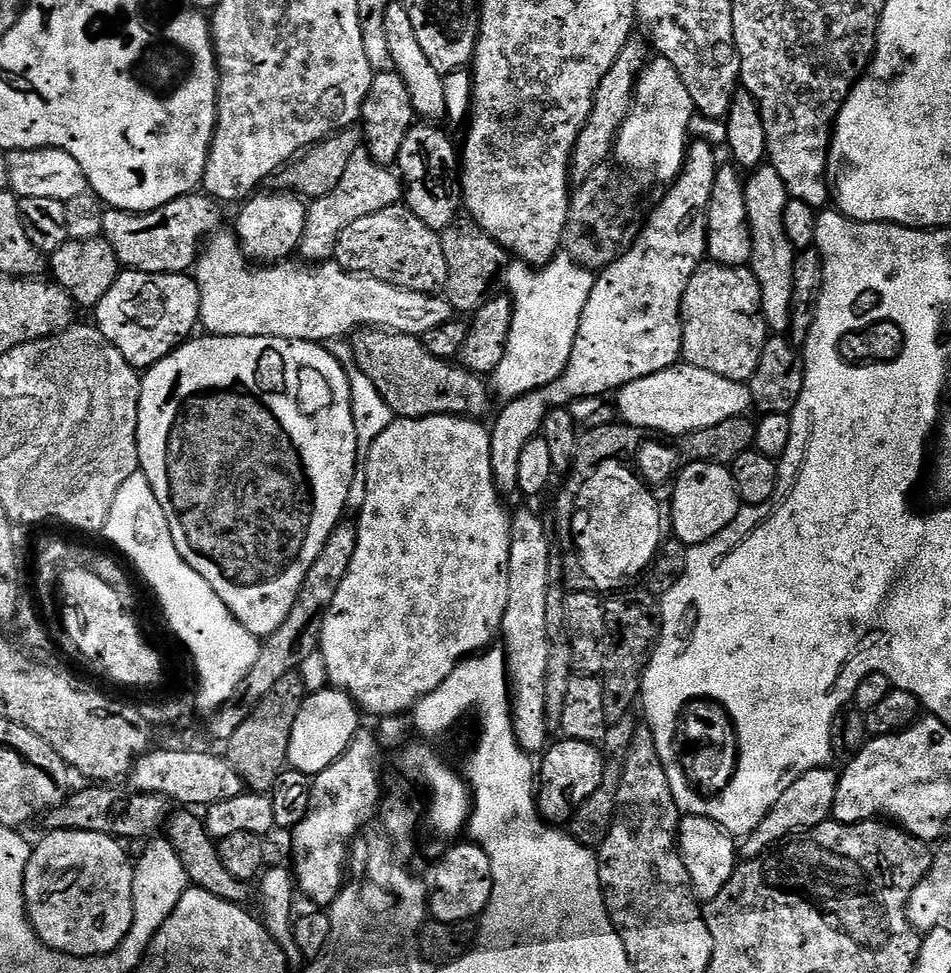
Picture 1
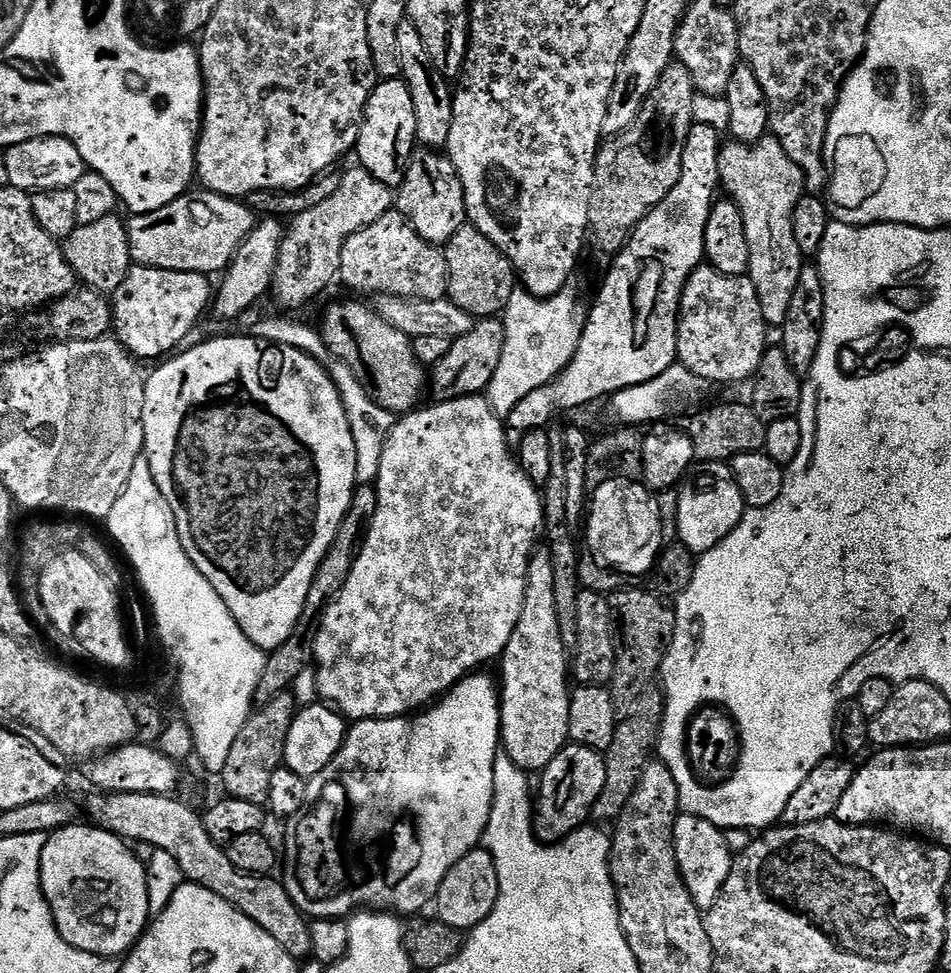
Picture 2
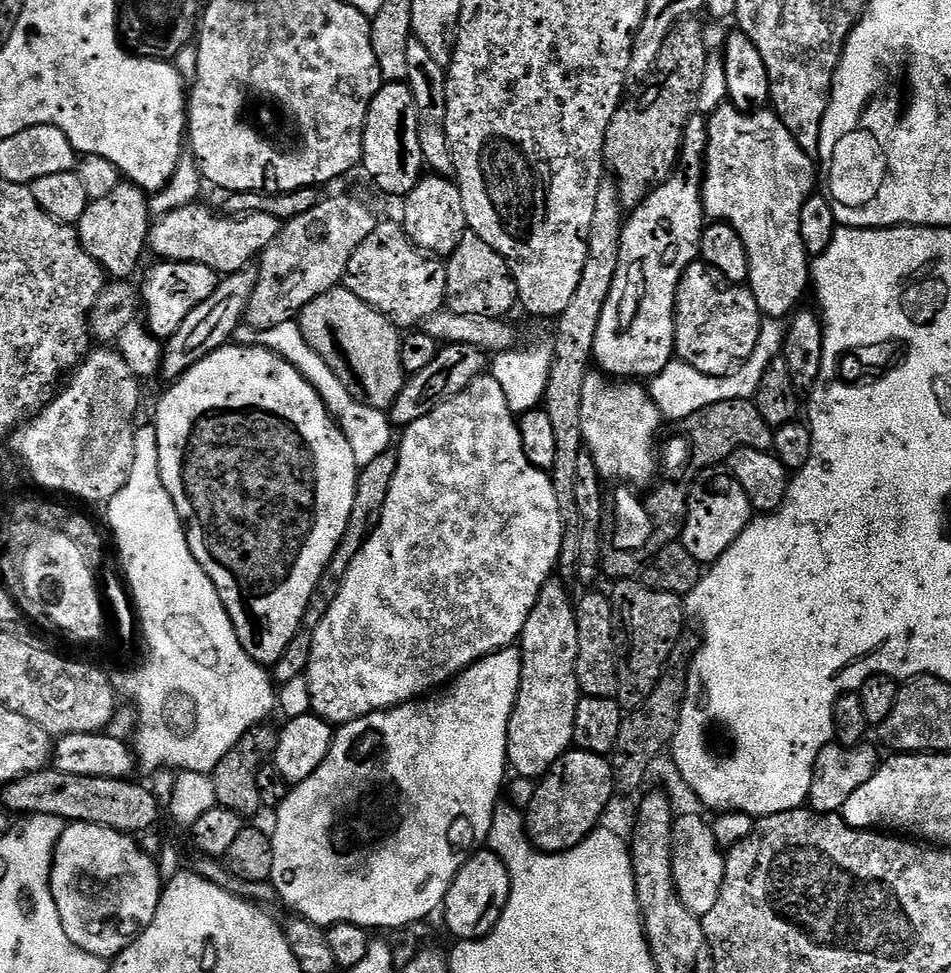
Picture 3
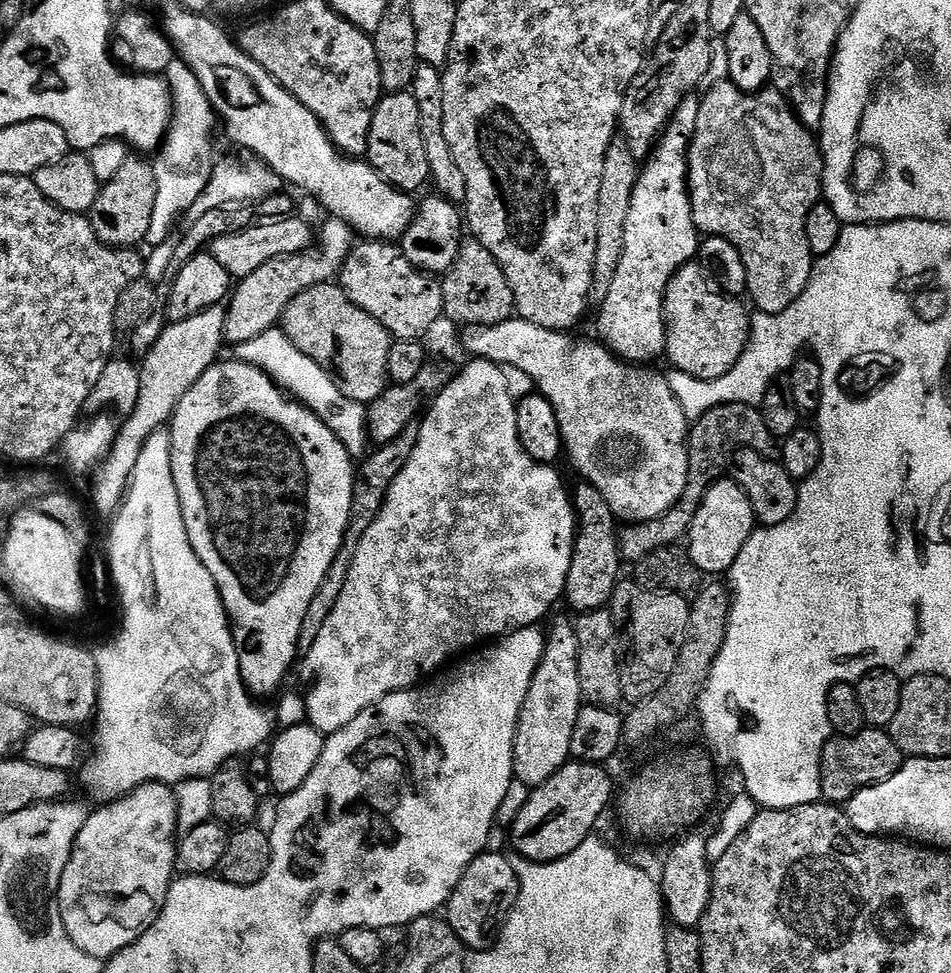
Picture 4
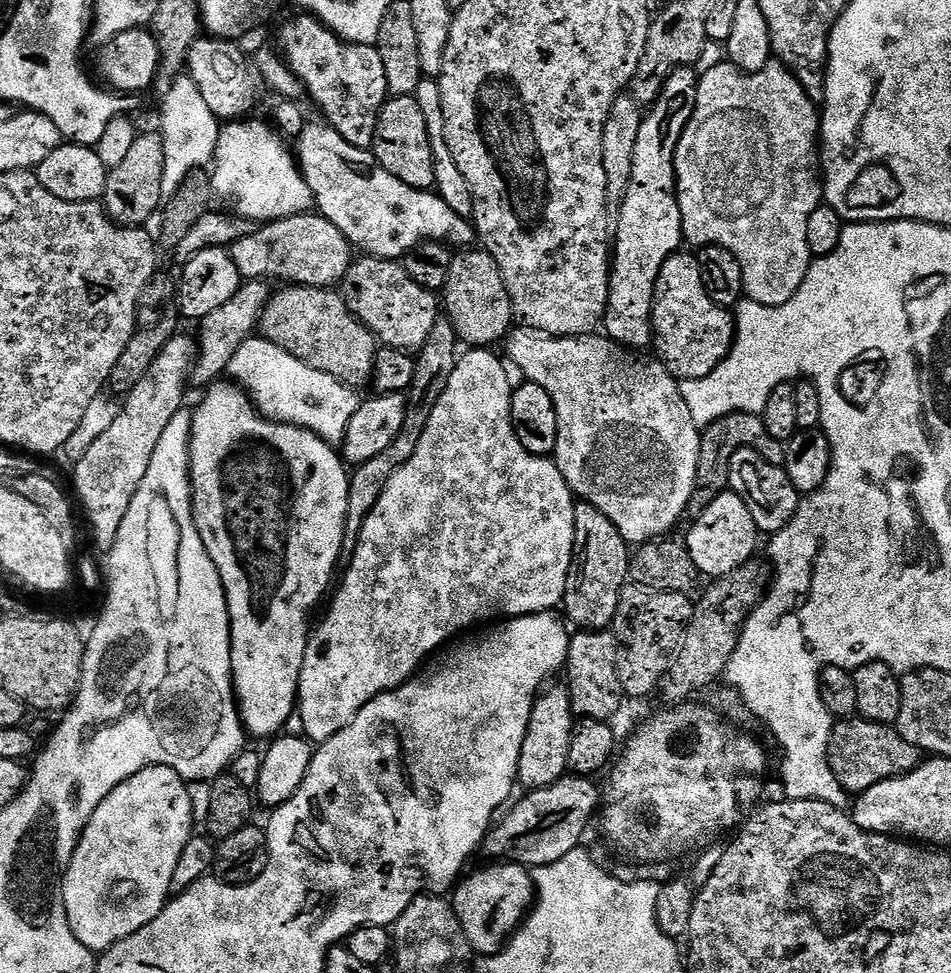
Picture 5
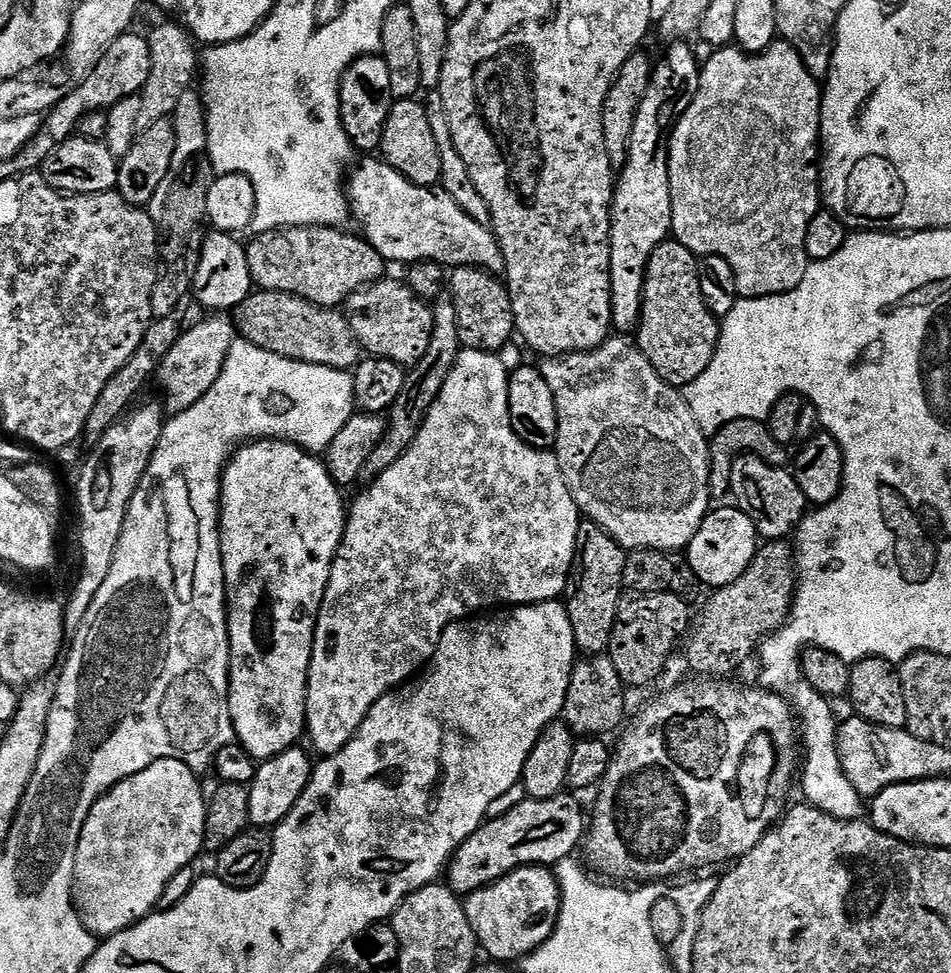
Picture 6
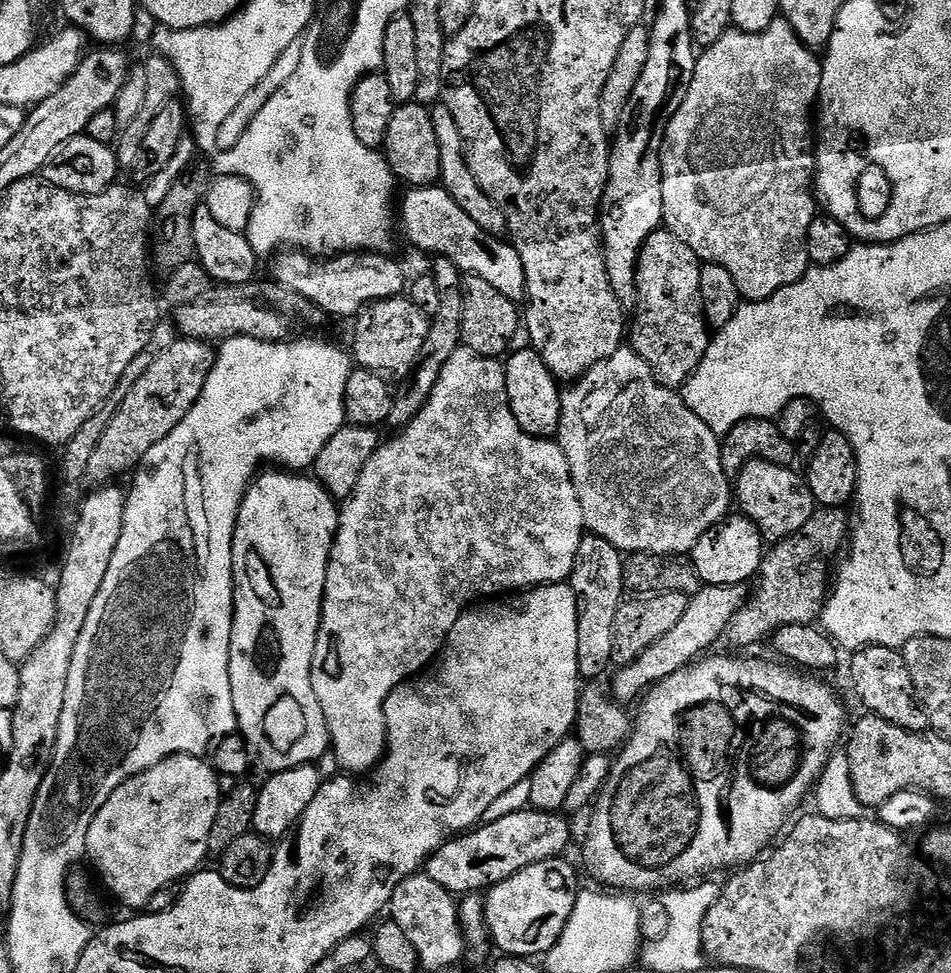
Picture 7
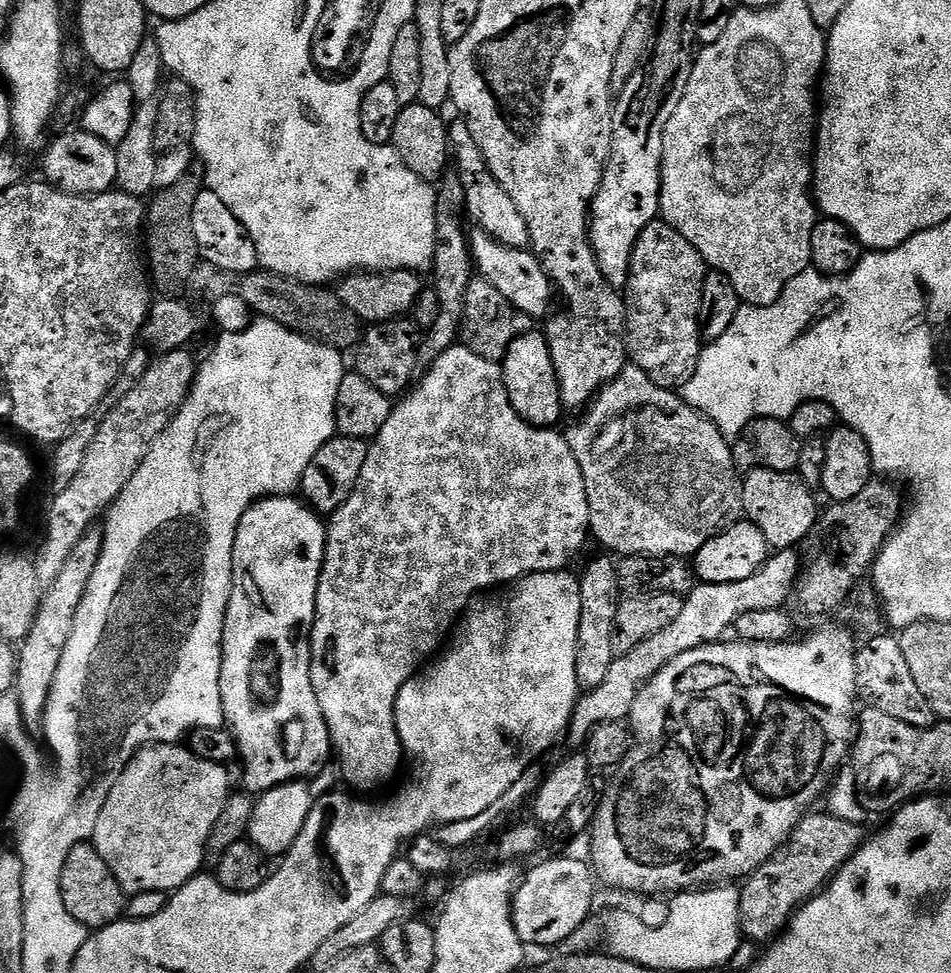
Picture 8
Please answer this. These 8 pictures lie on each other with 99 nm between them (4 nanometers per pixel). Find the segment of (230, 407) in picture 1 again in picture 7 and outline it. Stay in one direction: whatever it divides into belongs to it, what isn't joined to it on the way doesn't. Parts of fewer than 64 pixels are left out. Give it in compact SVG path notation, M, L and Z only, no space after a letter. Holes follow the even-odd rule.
M264 470L248 486L248 493L240 504L236 529L232 535L232 633L230 634L230 690L234 702L234 714L239 735L243 736L252 749L255 759L265 768L265 773L285 772L303 764L316 764L330 752L328 727L318 706L318 698L312 685L312 659L316 649L316 639L320 629L320 615L324 605L324 587L328 559L332 553L332 543L336 537L336 527L340 521L337 501L320 485L320 481L308 474L297 474L292 470Z

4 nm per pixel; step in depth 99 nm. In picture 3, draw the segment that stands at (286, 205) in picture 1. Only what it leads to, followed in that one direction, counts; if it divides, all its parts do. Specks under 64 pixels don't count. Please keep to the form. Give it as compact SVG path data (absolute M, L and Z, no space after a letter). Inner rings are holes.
M252 266L243 268L233 276L225 276L217 283L214 294L210 294L210 298L202 302L202 306L194 306L194 310L186 314L186 322L182 322L182 326L178 326L175 334L163 345L160 372L165 376L165 381L174 382L187 368L202 362L202 358L223 348L237 335L248 311L250 294L254 294L257 282L258 271Z

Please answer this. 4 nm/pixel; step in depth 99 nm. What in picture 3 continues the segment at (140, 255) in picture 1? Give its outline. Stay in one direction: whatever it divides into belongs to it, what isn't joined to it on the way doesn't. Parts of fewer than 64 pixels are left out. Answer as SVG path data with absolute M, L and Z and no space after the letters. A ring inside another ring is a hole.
M204 202L187 204L167 215L153 219L148 230L147 247L164 262L194 262L210 266L221 277L233 276L249 267L280 237L282 221L274 214L230 216L211 212Z

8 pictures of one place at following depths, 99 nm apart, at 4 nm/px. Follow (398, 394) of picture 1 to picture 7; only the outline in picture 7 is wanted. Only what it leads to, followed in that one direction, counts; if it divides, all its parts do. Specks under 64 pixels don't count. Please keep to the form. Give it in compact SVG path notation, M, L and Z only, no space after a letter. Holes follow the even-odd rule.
M205 298L199 304L187 304L175 309L174 325L177 333L186 340L223 342L235 336L249 336L262 342L284 342L289 339L290 322L278 310L252 300L218 302Z

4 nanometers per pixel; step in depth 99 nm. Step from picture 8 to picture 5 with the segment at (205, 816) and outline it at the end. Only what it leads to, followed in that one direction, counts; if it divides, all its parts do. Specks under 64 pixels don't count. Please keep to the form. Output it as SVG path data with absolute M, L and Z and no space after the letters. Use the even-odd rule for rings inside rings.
M152 764L119 784L100 803L98 810L94 810L64 875L64 905L70 930L74 930L74 938L91 952L107 952L162 914L170 899L174 866L178 866L186 842L194 835L192 823L196 812L192 809L192 792L188 788L191 788L189 781L183 780L178 770L165 764Z

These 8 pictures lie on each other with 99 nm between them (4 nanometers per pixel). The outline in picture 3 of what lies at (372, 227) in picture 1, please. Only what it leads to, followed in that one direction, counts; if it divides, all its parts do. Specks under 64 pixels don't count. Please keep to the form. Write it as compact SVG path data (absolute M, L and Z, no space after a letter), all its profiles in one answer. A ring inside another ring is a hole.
M377 223L370 238L354 250L342 284L401 330L415 329L446 308L445 261L416 248L399 223Z

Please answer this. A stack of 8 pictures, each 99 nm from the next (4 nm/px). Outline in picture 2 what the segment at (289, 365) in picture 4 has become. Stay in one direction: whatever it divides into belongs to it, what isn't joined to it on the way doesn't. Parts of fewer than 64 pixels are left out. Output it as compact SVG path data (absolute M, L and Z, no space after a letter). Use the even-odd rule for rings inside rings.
M282 320L280 322L260 322L250 328L250 332L260 340L271 340L273 344L285 344L291 348L302 350L306 354L310 354L310 358L314 358L328 371L334 386L340 392L342 406L346 410L346 418L350 422L350 434L354 434L356 478L360 480L365 477L364 464L373 469L380 468L382 466L382 450L386 450L386 442L392 432L392 427L396 425L397 417L390 410L378 406L378 402L374 402L374 398L370 398L370 394L366 394L362 382L358 382L358 378L354 378L354 370L350 370L350 366L346 366L346 362L339 360L329 350L319 331L313 325L311 328L308 324L294 320Z

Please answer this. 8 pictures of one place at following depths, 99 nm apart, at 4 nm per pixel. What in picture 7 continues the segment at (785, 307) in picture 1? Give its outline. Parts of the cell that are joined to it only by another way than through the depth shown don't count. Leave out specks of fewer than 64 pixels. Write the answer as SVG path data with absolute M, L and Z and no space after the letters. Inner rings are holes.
M778 18L769 28L761 32L729 30L726 34L722 34L722 38L718 38L718 42L714 42L714 46L703 49L699 53L696 73L690 82L690 90L686 94L678 114L674 114L674 118L669 122L664 135L664 145L660 155L663 227L678 238L682 238L682 242L686 242L686 246L690 246L690 250L694 250L694 254L704 264L717 264L730 270L730 274L734 274L734 282L738 286L741 297L748 302L768 300L774 294L778 294L778 290L802 279L810 267L808 235L810 234L810 222L814 222L814 218L818 214L818 196L814 191L816 150L813 109L817 107L820 98L823 69L821 57L802 43L795 30L783 18Z

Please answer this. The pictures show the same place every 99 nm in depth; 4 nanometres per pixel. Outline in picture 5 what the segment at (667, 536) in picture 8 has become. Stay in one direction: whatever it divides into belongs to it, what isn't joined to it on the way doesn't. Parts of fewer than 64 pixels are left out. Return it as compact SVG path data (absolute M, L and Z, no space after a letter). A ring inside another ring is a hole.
M527 326L513 327L506 337L508 344L507 359L514 361L515 365L525 374L527 383L542 386L546 394L550 394L550 402L554 402L554 414L558 418L558 438L554 459L564 481L568 483L573 497L579 498L590 506L598 506L614 526L618 526L618 534L629 546L647 544L649 540L664 538L668 532L688 512L688 504L696 493L696 479L698 478L698 454L700 453L701 428L696 425L694 418L690 418L690 410L686 406L686 398L682 398L680 385L675 376L671 376L666 366L655 355L645 354L640 350L624 348L615 340L608 339L604 334L590 336L546 336L537 332L535 328Z

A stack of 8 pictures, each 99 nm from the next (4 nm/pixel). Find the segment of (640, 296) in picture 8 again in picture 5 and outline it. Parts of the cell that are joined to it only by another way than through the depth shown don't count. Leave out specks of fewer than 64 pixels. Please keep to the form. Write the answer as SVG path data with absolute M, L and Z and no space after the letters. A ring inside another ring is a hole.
M687 250L666 258L658 274L652 303L652 330L655 355L677 381L706 378L728 357L736 341L733 313L715 304L710 294L706 294L699 259Z

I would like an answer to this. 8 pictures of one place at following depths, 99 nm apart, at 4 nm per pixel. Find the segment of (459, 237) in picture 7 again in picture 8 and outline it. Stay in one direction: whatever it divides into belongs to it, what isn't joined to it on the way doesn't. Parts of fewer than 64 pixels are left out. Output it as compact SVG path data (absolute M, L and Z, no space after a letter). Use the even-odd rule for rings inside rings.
M476 230L471 233L472 263L479 279L490 282L490 286L502 293L502 298L510 302L515 311L532 315L535 318L549 315L548 307L552 304L554 285L550 277L544 273L544 267L531 251L522 248L507 248L498 243L494 237Z

